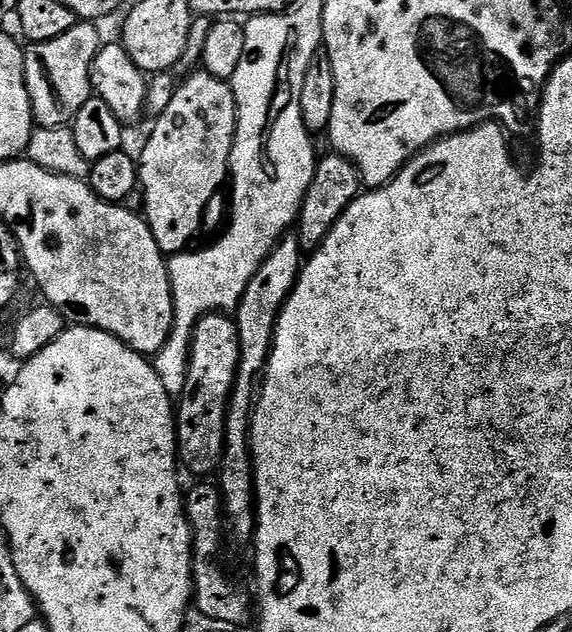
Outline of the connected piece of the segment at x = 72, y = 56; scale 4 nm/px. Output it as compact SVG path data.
M88 20L77 21L70 32L62 32L54 40L31 43L24 50L24 83L30 96L32 117L42 126L68 126L78 108L93 97L90 68L100 50L102 39Z

